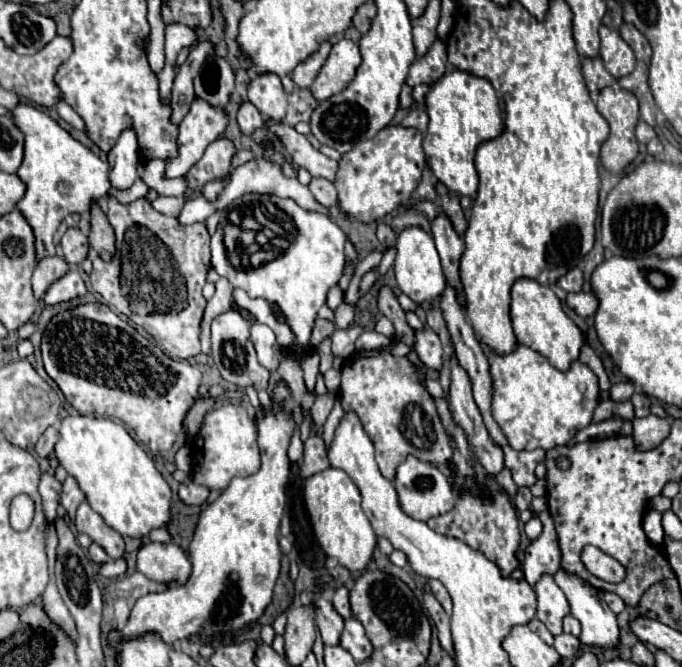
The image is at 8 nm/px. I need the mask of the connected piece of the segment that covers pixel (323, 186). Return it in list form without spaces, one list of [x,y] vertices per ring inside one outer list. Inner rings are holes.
[[[313,179],[309,187],[311,187],[315,199],[321,205],[325,205],[325,207],[339,207],[337,191],[335,191],[335,185],[331,181],[327,181],[327,179]]]

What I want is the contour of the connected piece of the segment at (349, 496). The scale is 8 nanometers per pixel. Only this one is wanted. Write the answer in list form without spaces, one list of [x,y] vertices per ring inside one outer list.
[[[329,467],[327,471],[309,477],[305,483],[305,507],[313,523],[319,547],[349,571],[363,571],[377,547],[377,535],[367,515],[363,515],[359,489],[349,479],[349,475],[341,469]]]

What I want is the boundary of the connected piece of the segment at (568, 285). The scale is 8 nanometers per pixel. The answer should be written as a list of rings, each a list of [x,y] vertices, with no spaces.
[[[581,267],[571,269],[567,275],[563,275],[563,277],[557,281],[557,285],[559,285],[563,291],[567,291],[567,293],[581,291],[581,289],[583,289],[583,271],[581,271]]]

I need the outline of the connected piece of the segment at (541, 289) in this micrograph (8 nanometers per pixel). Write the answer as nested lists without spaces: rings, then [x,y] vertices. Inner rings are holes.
[[[519,279],[511,289],[511,321],[517,341],[541,353],[555,369],[569,371],[571,363],[579,359],[579,351],[585,345],[585,333],[567,317],[557,295],[547,285],[533,279]]]

